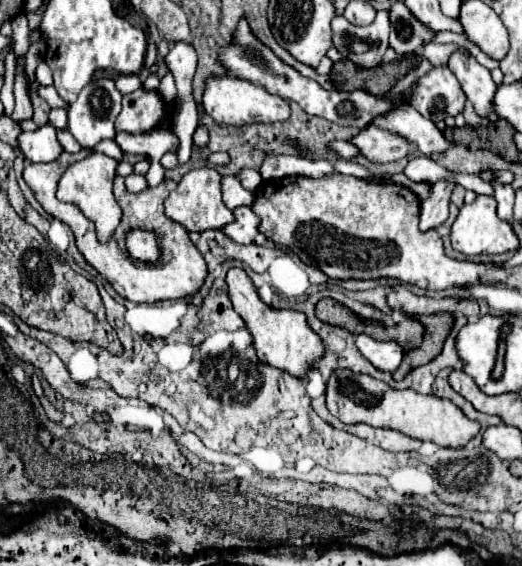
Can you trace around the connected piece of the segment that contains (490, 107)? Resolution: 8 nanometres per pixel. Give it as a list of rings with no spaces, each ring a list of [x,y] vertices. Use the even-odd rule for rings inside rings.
[[[464,49],[450,57],[448,67],[460,81],[468,101],[474,105],[474,111],[486,117],[490,123],[496,123],[500,119],[494,111],[494,95],[498,85],[492,81],[490,71],[482,67],[474,57],[470,57]]]

